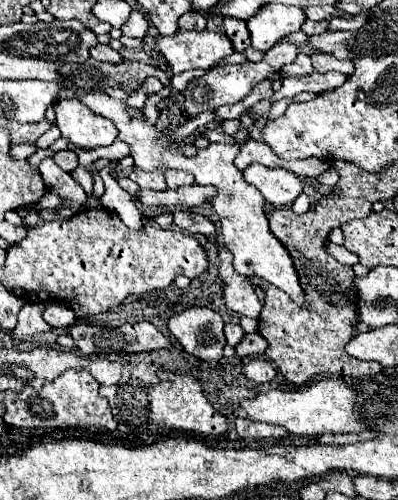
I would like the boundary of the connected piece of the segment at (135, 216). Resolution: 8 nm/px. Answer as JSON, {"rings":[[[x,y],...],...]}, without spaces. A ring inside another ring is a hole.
{"rings":[[[112,160],[106,168],[103,168],[99,174],[101,179],[105,181],[105,195],[101,197],[101,205],[105,209],[113,209],[113,213],[117,213],[121,217],[121,221],[127,225],[127,227],[135,227],[139,229],[143,223],[141,223],[141,215],[135,207],[135,201],[133,197],[123,191],[119,187],[119,183],[113,179],[113,175],[110,175],[110,171],[115,168],[120,161]]]}

